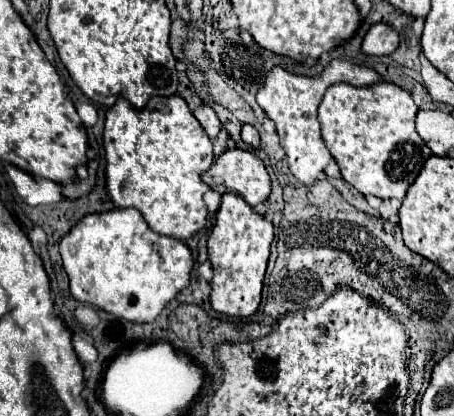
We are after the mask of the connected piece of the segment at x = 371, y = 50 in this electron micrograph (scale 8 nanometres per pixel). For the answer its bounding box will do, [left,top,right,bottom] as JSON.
[361,24,399,56]

